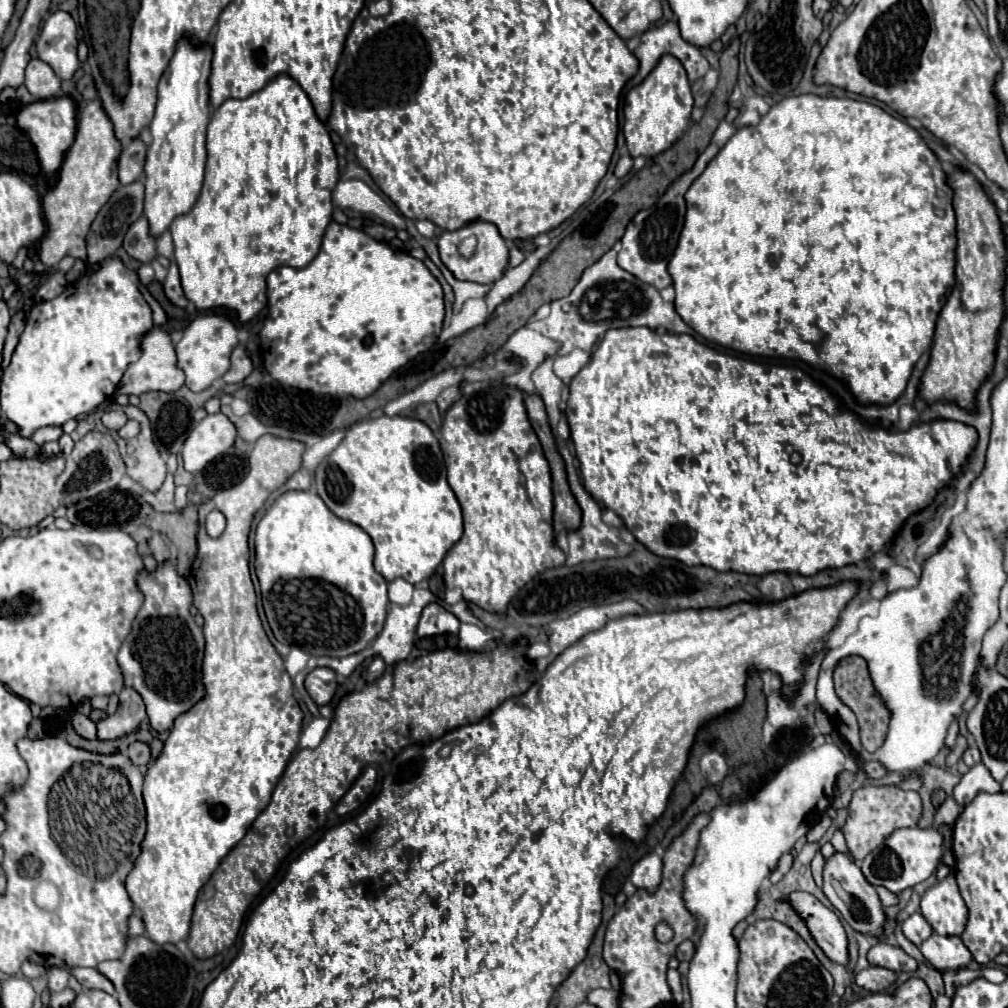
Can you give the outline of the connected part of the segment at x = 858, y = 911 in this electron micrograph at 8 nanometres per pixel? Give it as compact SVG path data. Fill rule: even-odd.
M834 852L834 856L826 858L826 864L824 864L824 884L822 884L822 892L826 894L826 898L832 902L832 906L836 910L840 910L840 914L844 916L844 920L860 934L866 934L866 936L876 936L880 934L882 930L882 924L886 922L886 916L884 916L884 910L882 910L882 904L880 904L880 898L874 890L874 886L870 886L862 872L860 872L860 866L856 866L856 862L844 854L844 852Z

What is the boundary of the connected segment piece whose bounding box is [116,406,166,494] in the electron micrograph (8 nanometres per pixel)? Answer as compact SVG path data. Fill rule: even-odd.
M120 406L124 414L140 424L138 436L132 440L120 440L116 436L116 444L120 448L120 456L126 464L126 476L138 482L146 492L158 492L166 478L166 462L160 458L154 440L148 416L136 406Z

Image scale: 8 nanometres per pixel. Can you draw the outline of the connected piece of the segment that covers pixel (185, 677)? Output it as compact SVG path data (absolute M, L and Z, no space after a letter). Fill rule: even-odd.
M172 562L158 566L154 574L142 572L138 576L138 588L144 594L144 604L132 624L132 632L118 652L118 664L124 672L124 684L136 688L144 698L152 730L162 734L206 694L202 684L206 640L202 628L196 626L190 614L192 590L188 582L178 576Z

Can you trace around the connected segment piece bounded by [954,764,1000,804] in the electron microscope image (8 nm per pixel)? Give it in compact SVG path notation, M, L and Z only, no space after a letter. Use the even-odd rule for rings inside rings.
M976 764L962 776L960 784L954 788L954 798L958 804L970 804L980 792L1000 792L1000 784L984 764Z

